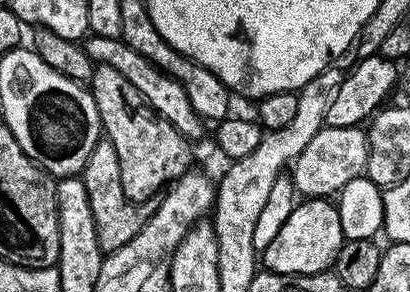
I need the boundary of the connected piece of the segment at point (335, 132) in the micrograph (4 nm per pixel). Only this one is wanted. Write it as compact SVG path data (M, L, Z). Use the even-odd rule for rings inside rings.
M323 127L306 142L306 150L297 156L290 173L295 191L304 198L328 198L338 194L346 182L365 175L368 167L368 133L363 127Z

